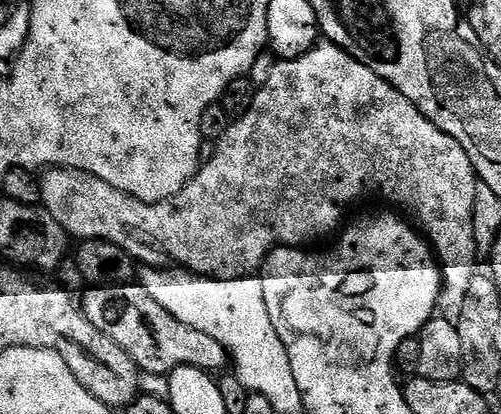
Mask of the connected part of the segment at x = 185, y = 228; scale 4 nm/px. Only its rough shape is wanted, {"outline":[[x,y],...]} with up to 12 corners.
{"outline":[[320,42],[281,59],[157,204],[49,168],[77,241],[255,277],[369,188],[454,322],[478,260],[466,150]]}

